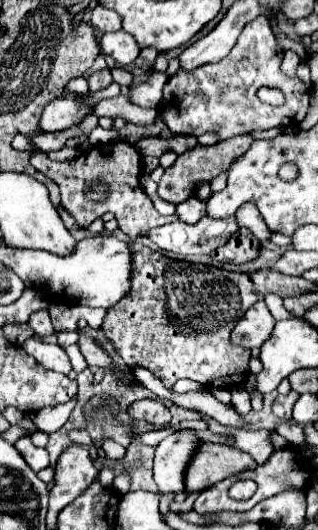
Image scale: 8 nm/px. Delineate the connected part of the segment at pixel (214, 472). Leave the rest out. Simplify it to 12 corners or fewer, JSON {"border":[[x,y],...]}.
{"border":[[205,442],[185,476],[192,510],[201,490],[257,464],[239,448]]}

